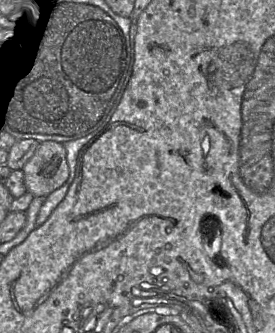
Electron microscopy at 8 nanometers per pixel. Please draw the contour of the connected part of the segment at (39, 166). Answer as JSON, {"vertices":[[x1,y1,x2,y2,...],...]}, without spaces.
{"vertices":[[56,141,41,142,23,169,26,192,46,198,69,177,66,149]]}

